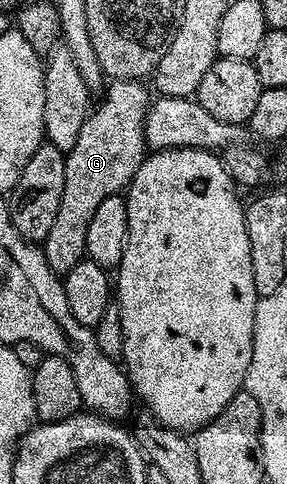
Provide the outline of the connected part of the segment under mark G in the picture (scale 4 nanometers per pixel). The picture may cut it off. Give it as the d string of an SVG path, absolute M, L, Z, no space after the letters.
M117 79L110 86L102 92L103 100L94 104L85 125L81 125L77 145L66 152L61 206L57 208L49 237L41 244L49 265L60 277L86 256L85 233L89 233L89 221L93 221L97 205L101 205L105 197L126 192L149 151L143 132L149 106L144 84L134 79Z

